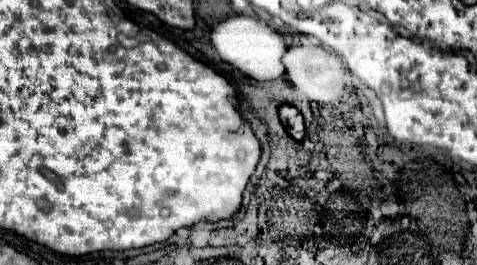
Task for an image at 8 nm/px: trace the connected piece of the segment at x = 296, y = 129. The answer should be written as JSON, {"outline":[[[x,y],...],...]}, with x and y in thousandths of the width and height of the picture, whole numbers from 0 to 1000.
{"outline":[[[591,396],[587,404],[587,457],[600,479],[600,494],[608,502],[608,517],[616,517],[621,532],[633,532],[642,517],[642,479],[637,479],[637,442],[629,434],[629,419],[612,396]]]}

